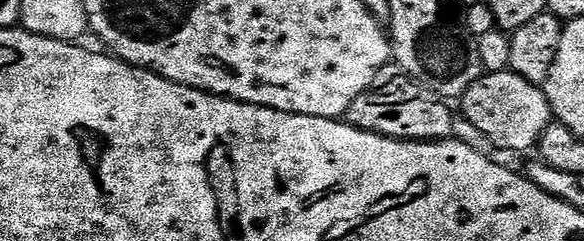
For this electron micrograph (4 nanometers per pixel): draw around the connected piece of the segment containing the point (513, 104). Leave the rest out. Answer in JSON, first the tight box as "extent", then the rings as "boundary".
{"extent":[461,71,552,153],"boundary":[[[490,71],[482,76],[486,77],[479,76],[471,80],[470,86],[461,94],[462,113],[466,116],[467,123],[476,132],[483,133],[492,144],[499,145],[502,149],[515,149],[518,153],[524,152],[525,149],[533,150],[537,146],[538,138],[550,126],[552,120],[550,104],[545,92],[513,71]]]}

